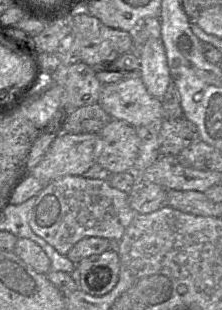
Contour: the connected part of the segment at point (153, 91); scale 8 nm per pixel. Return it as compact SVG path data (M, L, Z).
M148 39L144 45L131 51L136 51L139 56L140 78L147 91L153 97L161 99L171 82L161 39Z

